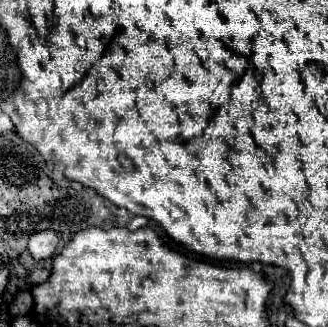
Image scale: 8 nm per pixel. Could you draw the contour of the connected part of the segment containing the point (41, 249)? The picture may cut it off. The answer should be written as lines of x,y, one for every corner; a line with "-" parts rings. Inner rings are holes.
54,231
34,233
34,235
30,237
30,243
28,243
28,251
30,251
30,255
32,255
36,261
54,257
56,247
58,247
58,237
56,237

